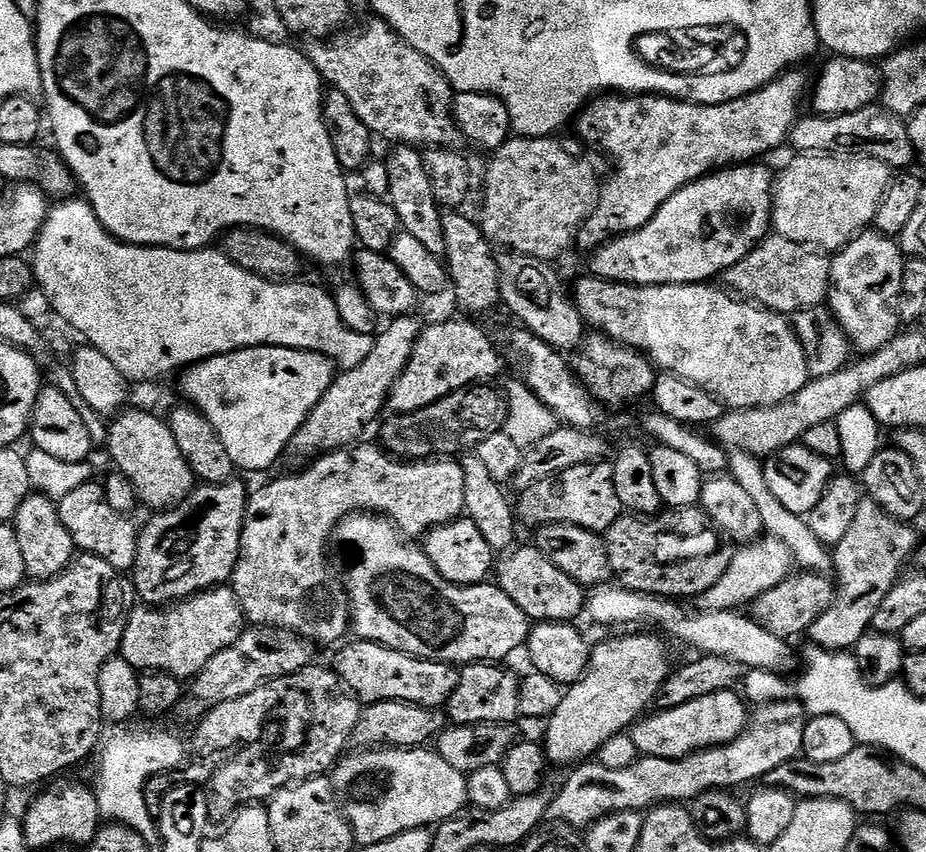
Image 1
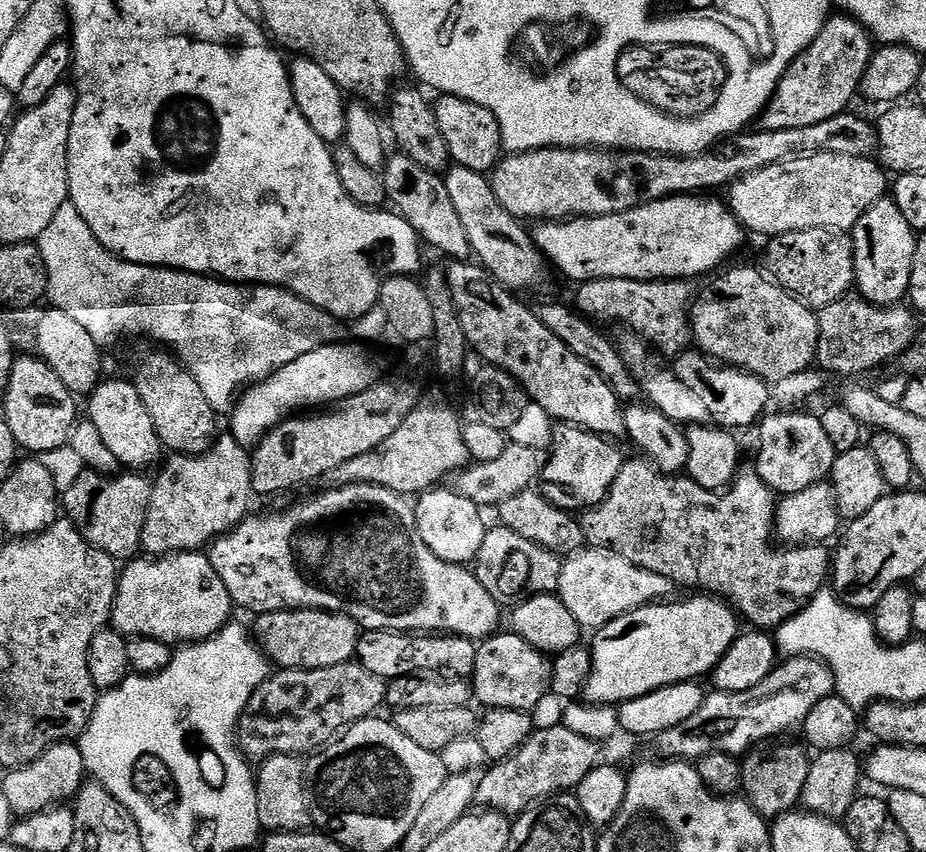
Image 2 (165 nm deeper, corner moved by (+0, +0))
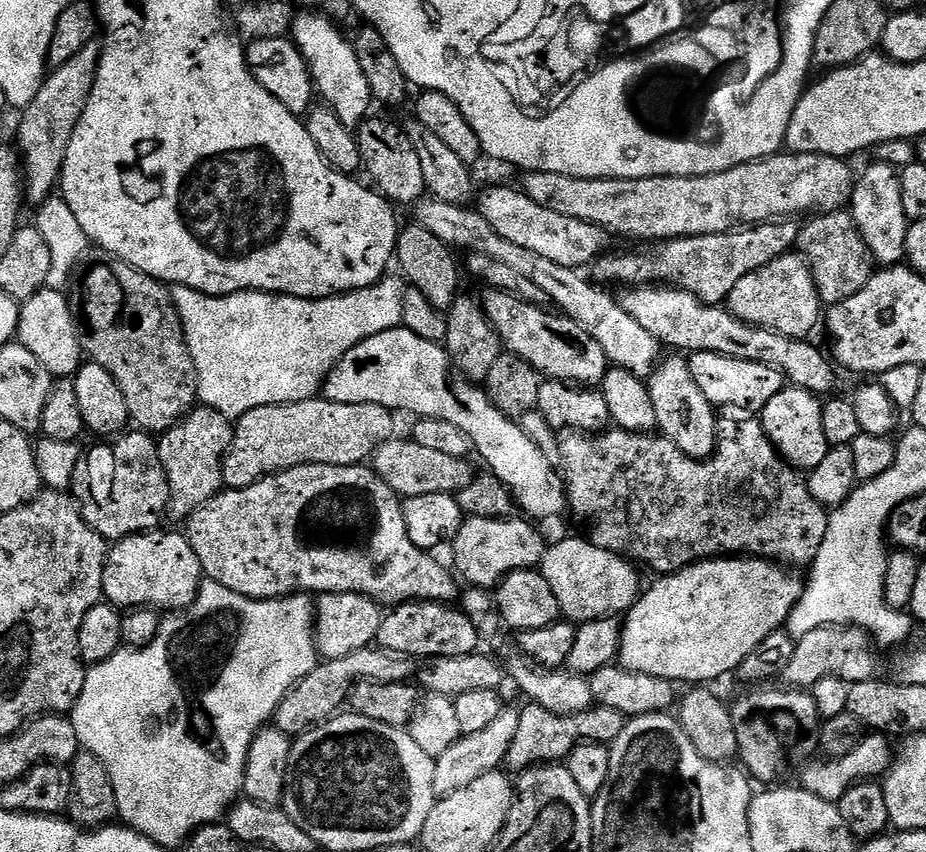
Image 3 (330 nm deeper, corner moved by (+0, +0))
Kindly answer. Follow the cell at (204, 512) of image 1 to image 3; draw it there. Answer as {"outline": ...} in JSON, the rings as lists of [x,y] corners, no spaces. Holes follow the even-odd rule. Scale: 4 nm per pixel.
{"outline":[[[203,406],[192,411],[158,440],[160,465],[168,479],[167,515],[187,521],[203,504],[215,500],[224,488],[224,455],[232,444],[233,421]]]}

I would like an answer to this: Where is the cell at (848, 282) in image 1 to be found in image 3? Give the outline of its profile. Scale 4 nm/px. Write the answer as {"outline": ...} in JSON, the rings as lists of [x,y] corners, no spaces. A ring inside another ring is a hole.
{"outline":[[[879,163],[870,165],[861,176],[859,173],[852,189],[850,211],[852,213],[852,221],[856,224],[856,230],[860,233],[860,239],[863,240],[865,248],[868,249],[869,257],[875,263],[877,260],[877,265],[896,266],[904,260],[904,247],[906,246],[906,234],[908,233],[910,221],[902,210],[902,192],[897,169],[891,163]]]}

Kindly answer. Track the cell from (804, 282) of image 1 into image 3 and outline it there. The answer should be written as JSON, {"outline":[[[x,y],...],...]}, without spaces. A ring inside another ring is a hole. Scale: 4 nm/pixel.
{"outline":[[[848,210],[828,212],[817,215],[808,222],[808,225],[805,223],[801,227],[795,251],[803,257],[812,272],[821,305],[831,306],[838,302],[846,302],[846,298],[858,294],[858,290],[866,286],[870,275],[868,249],[860,239],[860,233],[852,221],[852,213]]]}

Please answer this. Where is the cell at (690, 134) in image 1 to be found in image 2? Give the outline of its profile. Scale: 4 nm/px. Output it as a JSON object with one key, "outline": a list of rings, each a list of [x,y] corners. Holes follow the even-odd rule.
{"outline":[[[844,14],[833,15],[822,26],[818,38],[806,46],[802,54],[792,59],[792,64],[784,72],[784,77],[778,82],[768,99],[768,106],[762,113],[763,131],[802,130],[802,126],[818,126],[818,122],[826,122],[826,118],[834,118],[838,114],[849,111],[852,99],[857,99],[859,86],[868,63],[872,61],[874,41],[855,20]]]}

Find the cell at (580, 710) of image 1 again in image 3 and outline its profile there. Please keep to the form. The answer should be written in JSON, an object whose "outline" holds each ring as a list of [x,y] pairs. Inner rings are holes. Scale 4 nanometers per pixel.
{"outline":[[[717,558],[714,560],[702,560],[698,564],[692,564],[689,568],[684,568],[680,572],[664,574],[659,577],[657,584],[652,584],[643,589],[635,606],[623,617],[622,627],[620,629],[620,648],[618,651],[618,664],[625,672],[638,676],[653,676],[654,679],[661,682],[675,682],[683,686],[704,686],[708,680],[716,680],[719,676],[724,676],[727,672],[735,673],[739,669],[747,656],[754,654],[758,646],[767,644],[773,636],[777,635],[787,625],[790,610],[794,608],[804,584],[791,571],[777,566],[775,563],[761,560],[759,558]]]}

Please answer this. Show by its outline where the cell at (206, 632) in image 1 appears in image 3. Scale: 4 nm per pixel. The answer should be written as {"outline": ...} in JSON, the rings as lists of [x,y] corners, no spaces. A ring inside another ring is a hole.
{"outline":[[[153,530],[139,532],[136,536],[128,536],[125,540],[115,541],[111,545],[104,562],[102,586],[104,600],[117,610],[161,610],[168,614],[176,614],[188,608],[196,600],[202,583],[202,573],[198,554],[190,546],[187,535],[176,532]]]}

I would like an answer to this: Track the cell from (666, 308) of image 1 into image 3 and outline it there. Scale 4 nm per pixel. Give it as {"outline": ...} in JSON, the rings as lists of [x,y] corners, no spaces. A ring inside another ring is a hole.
{"outline":[[[788,253],[770,262],[762,270],[756,270],[741,278],[732,289],[726,301],[727,307],[741,319],[747,319],[750,308],[755,319],[764,326],[776,330],[789,338],[807,337],[822,314],[822,305],[813,282],[812,272],[803,257]]]}

